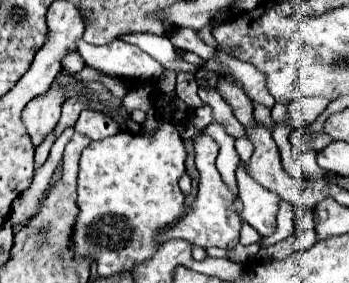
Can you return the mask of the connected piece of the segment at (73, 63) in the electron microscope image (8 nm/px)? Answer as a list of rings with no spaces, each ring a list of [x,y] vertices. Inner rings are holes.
[[[68,51],[68,55],[62,59],[62,75],[76,75],[80,71],[80,59],[76,51]]]

